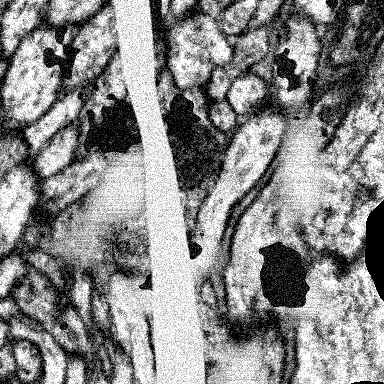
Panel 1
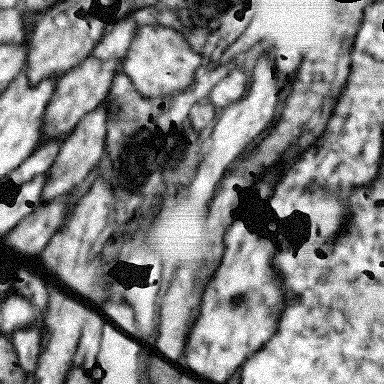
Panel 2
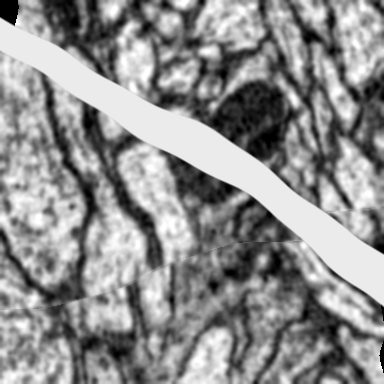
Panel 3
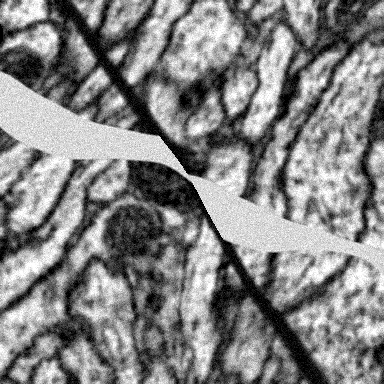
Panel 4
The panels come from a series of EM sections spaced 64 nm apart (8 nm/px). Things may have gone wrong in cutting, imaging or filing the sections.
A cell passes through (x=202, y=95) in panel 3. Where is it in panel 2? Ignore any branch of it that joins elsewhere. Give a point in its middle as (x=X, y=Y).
(x=202, y=114)

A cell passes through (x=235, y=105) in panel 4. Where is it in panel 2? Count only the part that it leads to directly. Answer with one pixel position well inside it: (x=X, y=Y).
(x=229, y=92)

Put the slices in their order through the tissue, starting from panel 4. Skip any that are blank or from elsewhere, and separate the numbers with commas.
4, 3, 1, 2

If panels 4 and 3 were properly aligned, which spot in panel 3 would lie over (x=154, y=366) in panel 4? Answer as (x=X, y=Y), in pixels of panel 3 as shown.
(x=210, y=377)

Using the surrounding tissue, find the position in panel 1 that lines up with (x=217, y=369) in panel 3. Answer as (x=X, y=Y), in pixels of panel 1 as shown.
(x=125, y=341)

